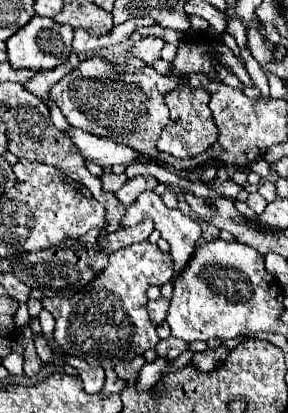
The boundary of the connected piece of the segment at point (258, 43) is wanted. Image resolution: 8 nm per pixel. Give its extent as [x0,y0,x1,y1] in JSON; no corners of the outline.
[248,23,272,65]

